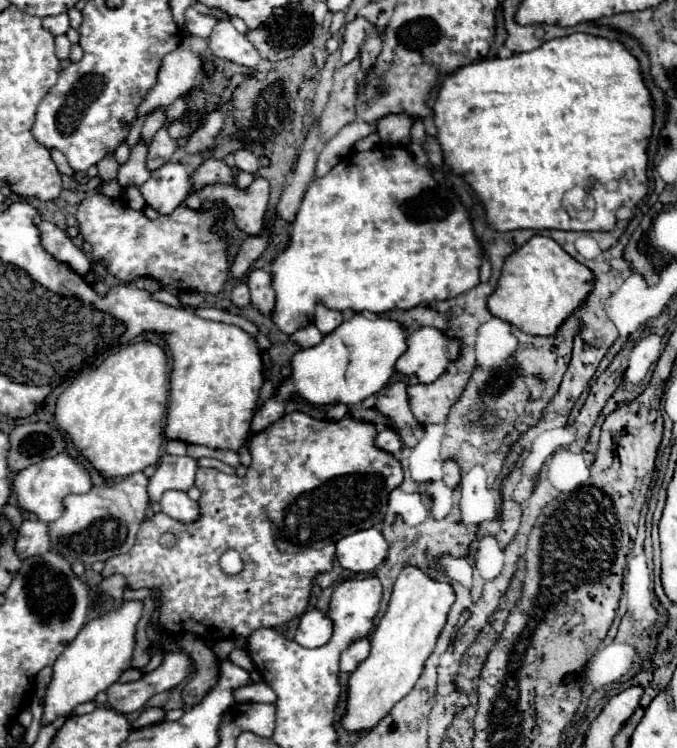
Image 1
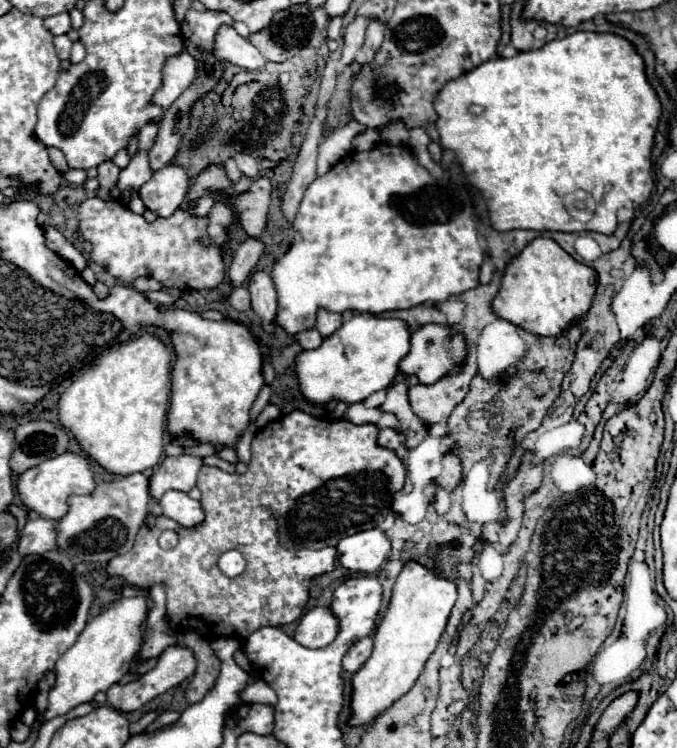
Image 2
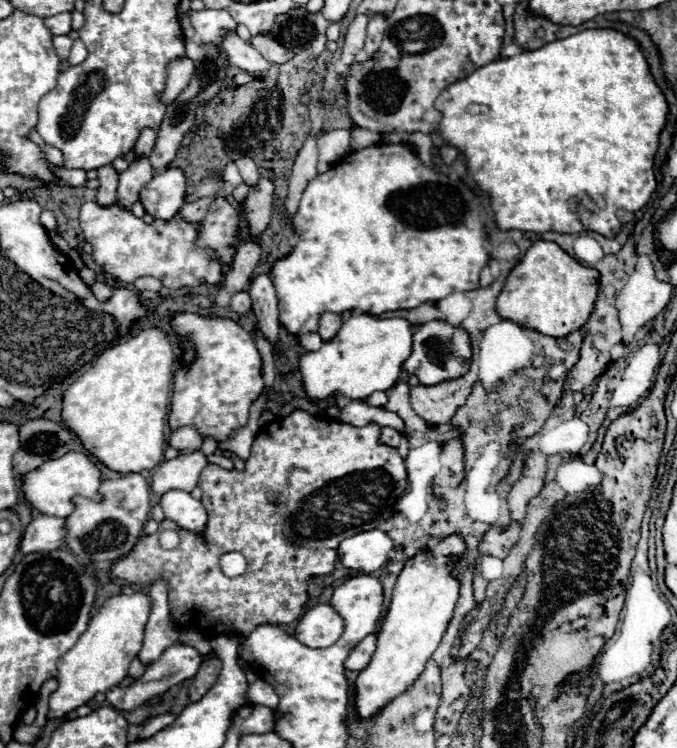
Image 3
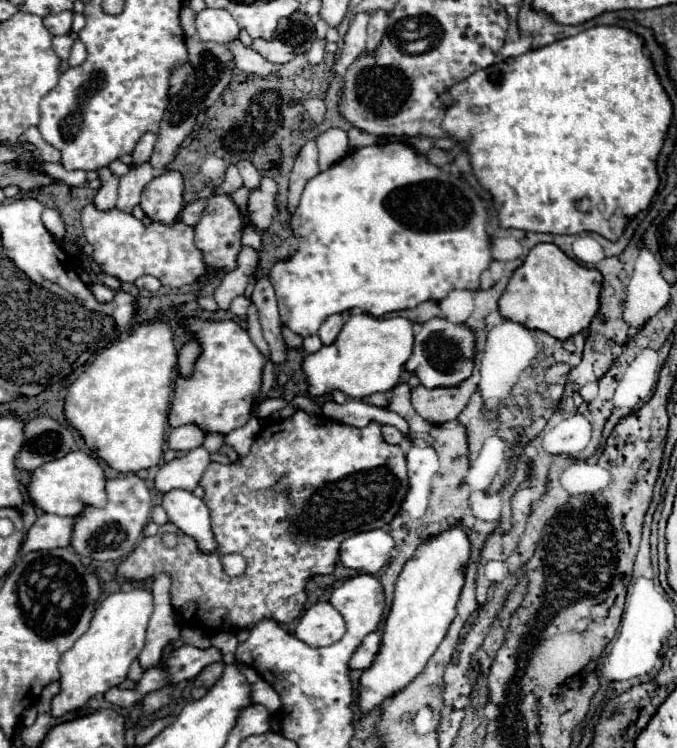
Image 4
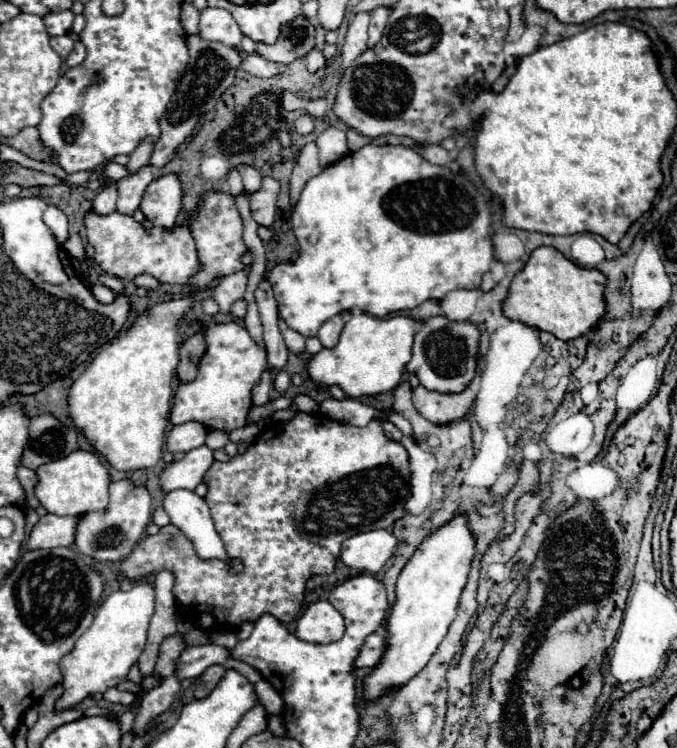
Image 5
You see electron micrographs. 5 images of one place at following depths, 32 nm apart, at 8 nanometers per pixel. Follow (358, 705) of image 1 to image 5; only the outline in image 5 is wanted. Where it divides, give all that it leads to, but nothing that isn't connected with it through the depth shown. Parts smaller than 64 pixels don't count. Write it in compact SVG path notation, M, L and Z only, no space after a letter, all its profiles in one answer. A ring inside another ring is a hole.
M464 514L452 518L446 526L428 534L424 538L424 542L418 546L418 550L408 560L408 564L404 566L404 570L400 572L398 582L396 582L396 602L394 602L388 622L386 622L384 656L380 656L378 664L370 670L370 674L364 676L364 702L366 704L374 704L382 696L390 694L394 688L404 686L408 680L412 680L426 666L426 662L430 660L430 656L436 652L438 644L446 636L448 626L456 618L456 604L458 604L458 598L466 586L472 558L474 558L474 536L468 530L468 522L466 522Z

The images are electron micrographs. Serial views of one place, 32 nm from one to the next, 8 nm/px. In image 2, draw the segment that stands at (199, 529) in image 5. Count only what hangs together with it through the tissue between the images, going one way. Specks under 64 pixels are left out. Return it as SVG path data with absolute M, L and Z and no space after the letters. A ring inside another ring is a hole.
M168 490L160 498L162 514L176 520L180 526L196 526L204 520L204 512L198 500L192 500L186 492Z

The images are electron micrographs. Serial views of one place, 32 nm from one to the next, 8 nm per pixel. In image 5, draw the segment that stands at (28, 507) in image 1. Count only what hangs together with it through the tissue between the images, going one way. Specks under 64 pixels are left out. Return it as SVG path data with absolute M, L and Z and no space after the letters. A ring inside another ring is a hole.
M76 450L68 454L64 460L54 460L52 464L44 464L44 468L36 470L38 482L34 486L34 496L40 506L58 516L82 516L90 510L102 510L108 504L108 470L100 462L100 458L92 452Z

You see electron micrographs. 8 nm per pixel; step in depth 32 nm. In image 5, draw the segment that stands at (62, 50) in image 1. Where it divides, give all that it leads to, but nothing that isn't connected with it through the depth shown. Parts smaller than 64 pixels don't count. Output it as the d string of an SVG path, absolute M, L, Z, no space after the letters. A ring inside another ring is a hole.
M64 34L64 36L54 36L54 38L50 40L50 44L52 44L54 52L56 52L62 60L66 60L68 54L70 54L70 50L72 50L72 46L74 46L74 40L72 40L68 34Z

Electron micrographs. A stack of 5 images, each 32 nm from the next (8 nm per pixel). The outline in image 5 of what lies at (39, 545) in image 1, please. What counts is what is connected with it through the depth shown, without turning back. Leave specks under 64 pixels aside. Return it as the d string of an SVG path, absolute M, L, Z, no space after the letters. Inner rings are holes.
M46 514L32 528L28 544L26 544L26 550L72 546L76 526L78 526L78 518L76 516Z

